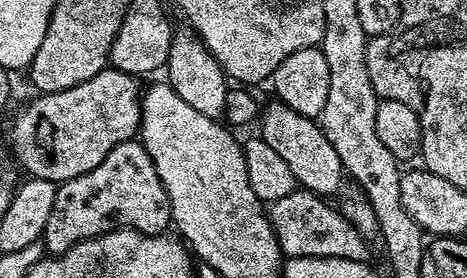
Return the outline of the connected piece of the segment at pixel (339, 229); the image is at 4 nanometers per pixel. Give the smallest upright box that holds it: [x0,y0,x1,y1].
[267,187,370,262]

